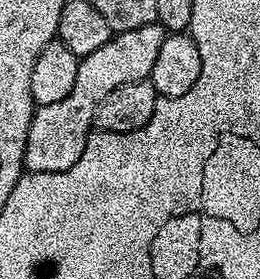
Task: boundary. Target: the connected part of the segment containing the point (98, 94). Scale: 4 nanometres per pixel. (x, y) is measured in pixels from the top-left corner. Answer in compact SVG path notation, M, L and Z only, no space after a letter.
M148 24L147 26L139 26L139 30L127 30L126 32L119 32L110 35L107 42L103 42L103 46L99 46L99 50L95 50L95 54L87 54L80 57L79 60L79 74L75 74L75 86L71 86L71 94L67 94L67 98L61 99L59 102L51 102L51 106L40 106L34 111L31 118L31 126L27 130L27 146L25 147L25 168L31 172L62 172L65 168L75 166L75 162L79 162L79 154L83 154L83 150L87 146L87 138L89 133L94 131L95 125L93 119L95 118L95 110L99 110L99 102L103 102L103 98L107 98L107 94L111 94L111 90L115 90L119 86L123 86L127 82L139 82L140 80L149 79L151 70L155 70L155 61L159 54L159 50L163 47L167 33L160 24Z

